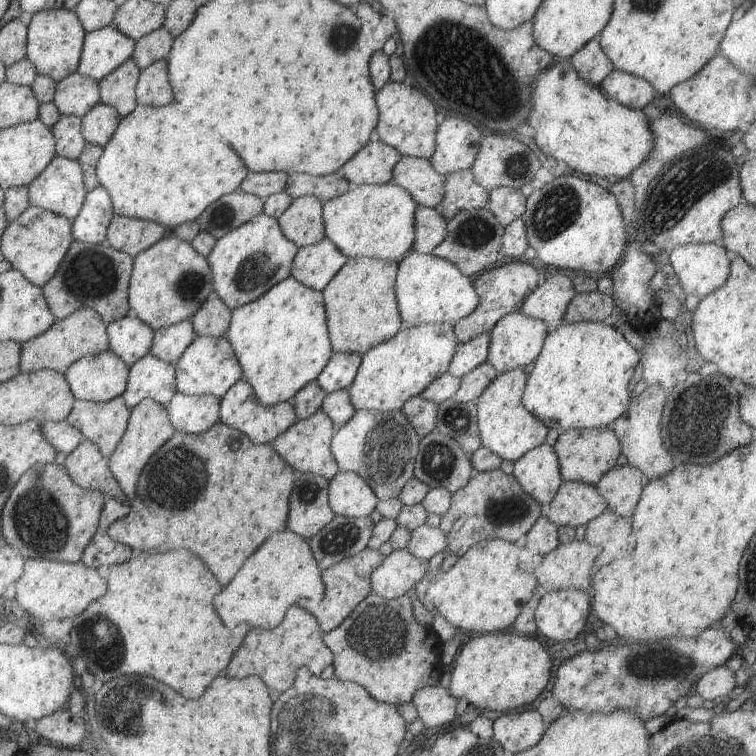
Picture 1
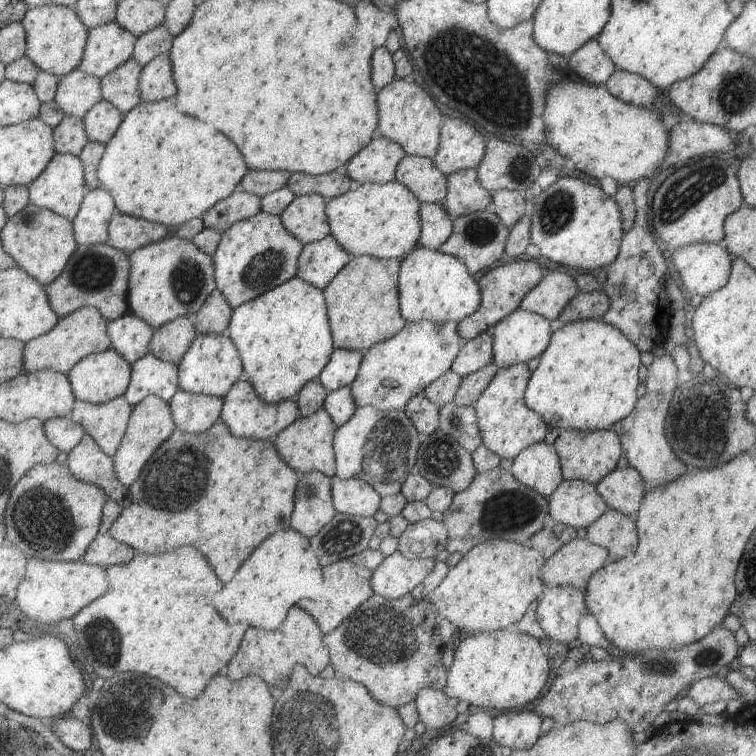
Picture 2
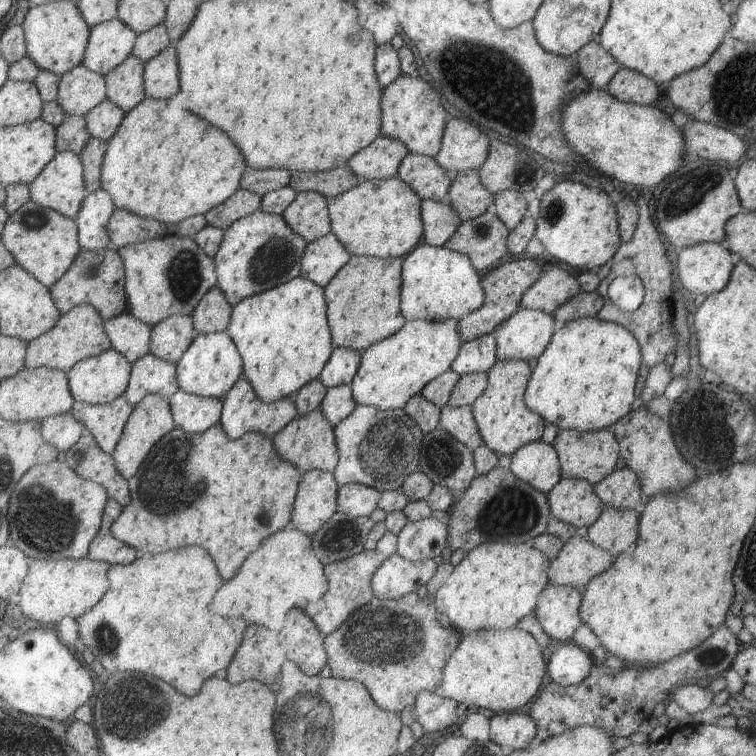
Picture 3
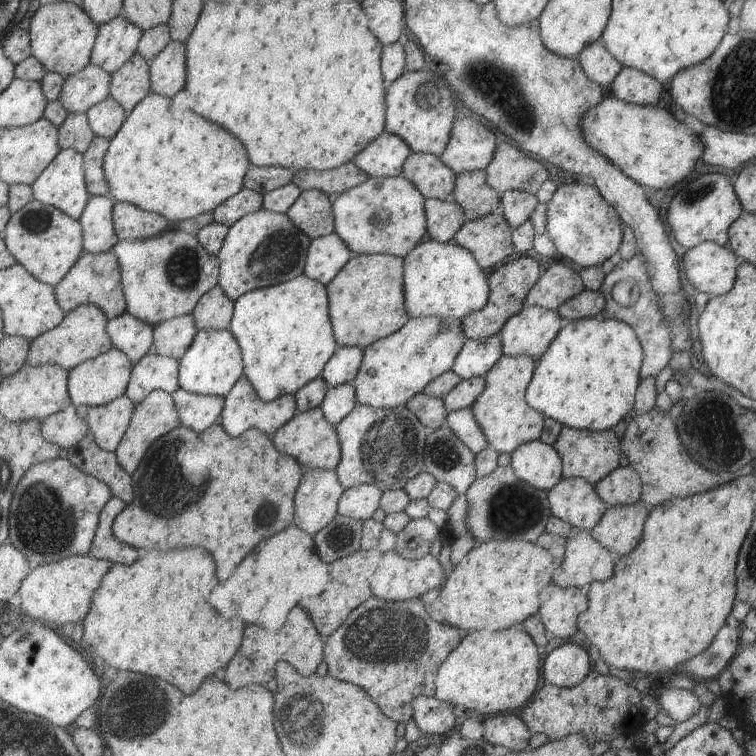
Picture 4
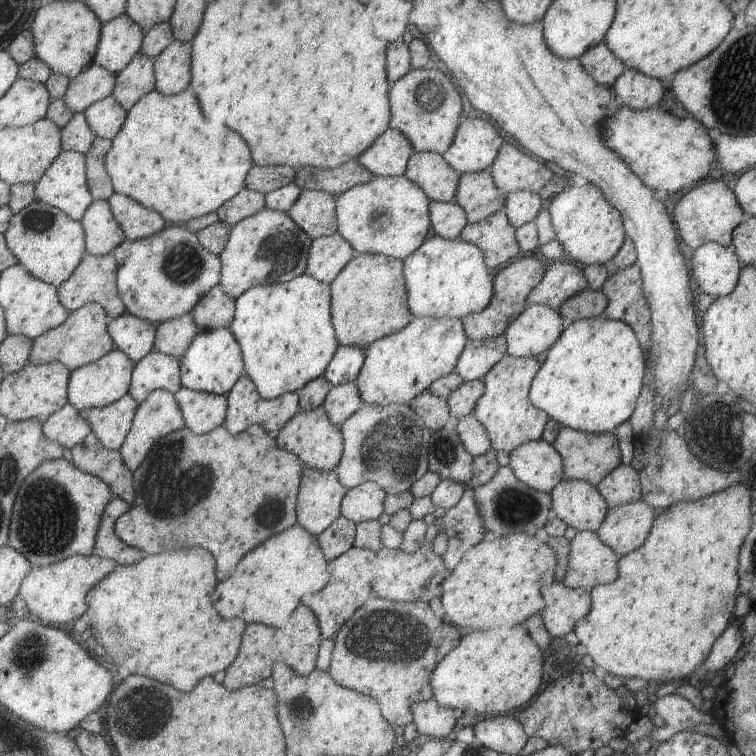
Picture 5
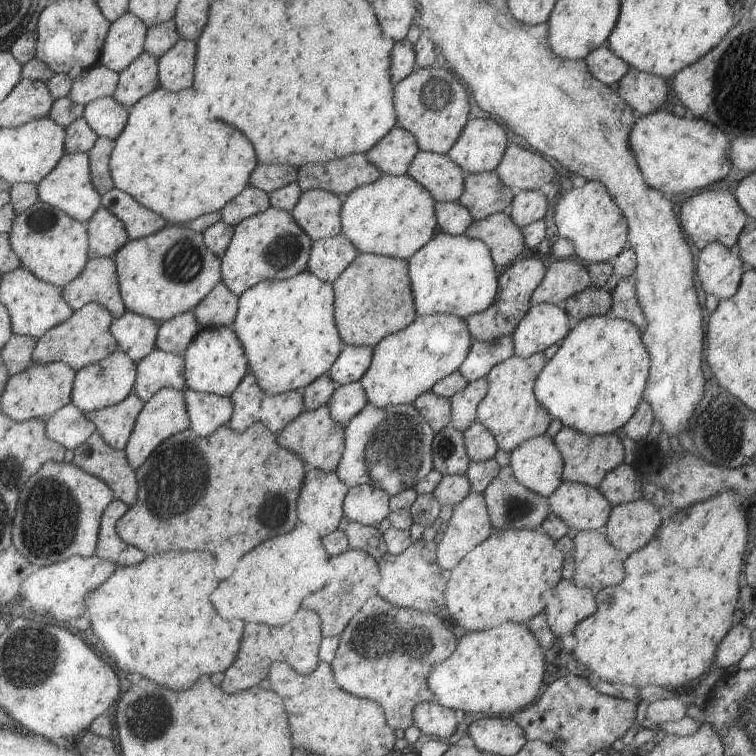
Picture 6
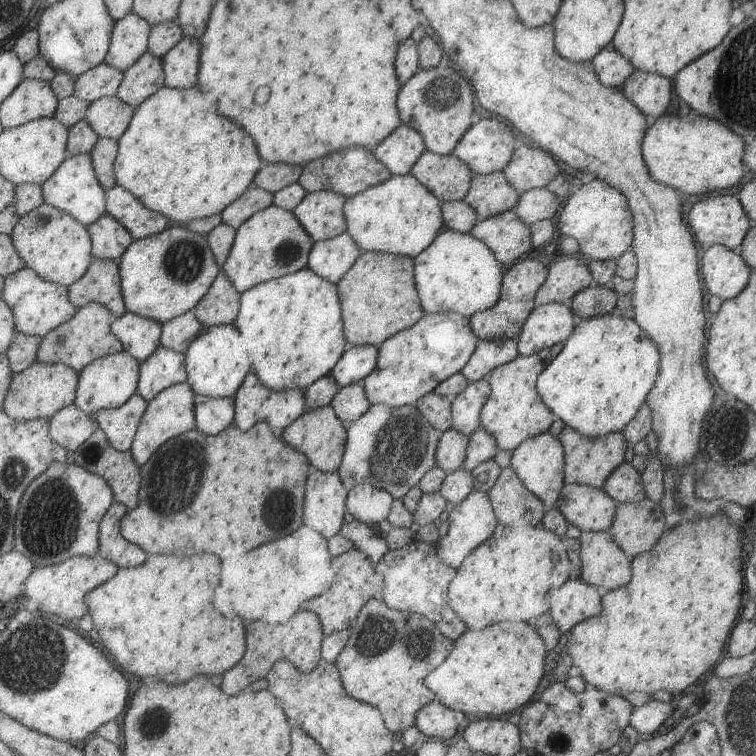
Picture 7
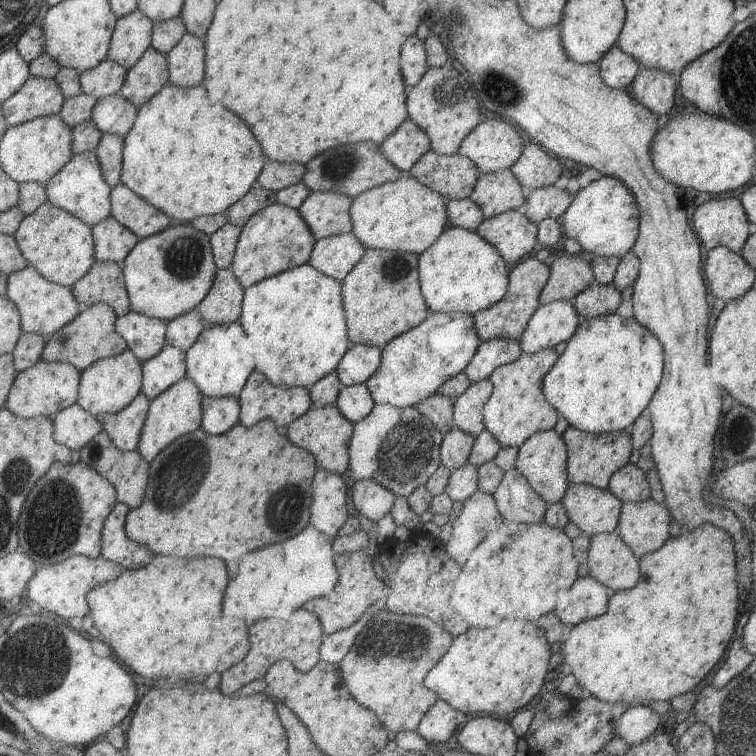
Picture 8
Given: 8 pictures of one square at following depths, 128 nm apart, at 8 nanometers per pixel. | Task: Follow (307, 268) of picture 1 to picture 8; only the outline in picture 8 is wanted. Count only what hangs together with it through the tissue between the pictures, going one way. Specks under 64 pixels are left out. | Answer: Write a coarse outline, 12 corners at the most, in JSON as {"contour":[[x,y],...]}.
{"contour":[[349,231],[317,239],[307,264],[341,282],[364,246]]}

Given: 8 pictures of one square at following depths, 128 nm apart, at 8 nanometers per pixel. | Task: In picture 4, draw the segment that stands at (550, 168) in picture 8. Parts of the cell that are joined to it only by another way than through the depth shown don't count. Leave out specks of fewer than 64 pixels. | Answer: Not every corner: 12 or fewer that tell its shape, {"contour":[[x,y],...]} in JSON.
{"contour":[[505,142],[483,170],[486,185],[534,195],[547,178],[541,162]]}

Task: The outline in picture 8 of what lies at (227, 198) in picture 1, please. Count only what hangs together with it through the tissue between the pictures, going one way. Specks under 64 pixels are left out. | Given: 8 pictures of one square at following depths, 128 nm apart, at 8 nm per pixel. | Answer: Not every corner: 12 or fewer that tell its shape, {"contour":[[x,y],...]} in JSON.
{"contour":[[255,181],[224,210],[227,222],[241,226],[255,211],[276,202],[276,192]]}

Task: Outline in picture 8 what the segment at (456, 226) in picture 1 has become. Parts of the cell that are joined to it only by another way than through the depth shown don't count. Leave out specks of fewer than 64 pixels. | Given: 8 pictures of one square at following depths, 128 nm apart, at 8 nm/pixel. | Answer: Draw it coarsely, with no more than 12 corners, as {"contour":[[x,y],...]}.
{"contour":[[518,209],[474,231],[508,266],[537,244],[536,223]]}

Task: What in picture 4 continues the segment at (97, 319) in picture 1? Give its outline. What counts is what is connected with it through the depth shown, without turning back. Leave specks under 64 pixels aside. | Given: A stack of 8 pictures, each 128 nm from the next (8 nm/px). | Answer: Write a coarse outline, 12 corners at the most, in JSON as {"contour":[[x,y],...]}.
{"contour":[[97,306],[30,341],[25,364],[69,370],[112,346]]}

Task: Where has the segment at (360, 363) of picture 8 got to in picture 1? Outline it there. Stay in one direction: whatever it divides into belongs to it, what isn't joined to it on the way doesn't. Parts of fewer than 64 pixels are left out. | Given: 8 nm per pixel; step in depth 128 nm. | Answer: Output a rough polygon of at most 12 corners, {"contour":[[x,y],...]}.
{"contour":[[332,353],[316,378],[325,394],[347,389],[362,356]]}

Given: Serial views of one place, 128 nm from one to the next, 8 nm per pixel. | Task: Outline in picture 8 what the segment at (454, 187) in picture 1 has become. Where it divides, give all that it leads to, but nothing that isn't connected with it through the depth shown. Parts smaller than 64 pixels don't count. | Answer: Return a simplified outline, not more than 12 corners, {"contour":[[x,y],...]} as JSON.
{"contour":[[508,168],[480,173],[468,199],[484,219],[521,210],[521,185]]}

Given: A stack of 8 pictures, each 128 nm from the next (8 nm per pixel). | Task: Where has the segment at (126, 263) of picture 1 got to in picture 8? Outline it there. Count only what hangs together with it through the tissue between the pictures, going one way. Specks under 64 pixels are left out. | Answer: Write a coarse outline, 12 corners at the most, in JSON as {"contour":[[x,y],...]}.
{"contour":[[94,259],[70,289],[81,308],[130,310],[121,265]]}

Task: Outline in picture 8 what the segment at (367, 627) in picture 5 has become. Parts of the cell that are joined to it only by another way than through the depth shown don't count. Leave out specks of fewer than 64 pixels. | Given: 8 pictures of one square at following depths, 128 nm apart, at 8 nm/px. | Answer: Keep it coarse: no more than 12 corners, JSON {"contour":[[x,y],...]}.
{"contour":[[376,611],[337,664],[386,730],[415,731],[452,636]]}

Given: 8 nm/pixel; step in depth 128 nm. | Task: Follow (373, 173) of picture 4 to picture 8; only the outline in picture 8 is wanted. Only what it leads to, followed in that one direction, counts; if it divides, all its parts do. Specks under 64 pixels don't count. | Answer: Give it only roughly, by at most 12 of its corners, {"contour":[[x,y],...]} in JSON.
{"contour":[[408,118],[378,144],[383,158],[407,175],[430,149]]}

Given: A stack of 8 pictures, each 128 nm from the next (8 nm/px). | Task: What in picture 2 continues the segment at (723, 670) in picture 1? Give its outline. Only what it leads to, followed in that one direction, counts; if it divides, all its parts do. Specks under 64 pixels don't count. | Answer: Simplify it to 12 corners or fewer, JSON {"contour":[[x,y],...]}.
{"contour":[[717,675],[696,680],[682,695],[699,707],[717,700],[738,700]]}

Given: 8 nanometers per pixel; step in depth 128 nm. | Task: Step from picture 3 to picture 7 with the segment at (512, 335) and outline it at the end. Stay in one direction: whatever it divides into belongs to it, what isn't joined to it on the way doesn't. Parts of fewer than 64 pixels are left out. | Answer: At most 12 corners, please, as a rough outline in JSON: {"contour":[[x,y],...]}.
{"contour":[[568,304],[537,305],[516,336],[529,356],[573,332]]}

